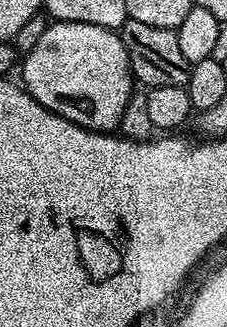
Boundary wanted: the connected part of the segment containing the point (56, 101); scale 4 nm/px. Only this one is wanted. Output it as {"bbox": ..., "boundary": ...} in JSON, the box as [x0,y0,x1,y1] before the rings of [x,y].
{"bbox":[21,22,133,133],"boundary":[[[52,22],[45,29],[45,33],[41,33],[41,38],[37,45],[33,45],[31,52],[22,56],[21,71],[22,67],[22,86],[42,110],[52,111],[58,118],[67,119],[79,127],[86,127],[89,131],[111,133],[118,128],[125,113],[125,105],[129,105],[133,76],[129,57],[125,53],[125,45],[112,28],[88,23]]]}

